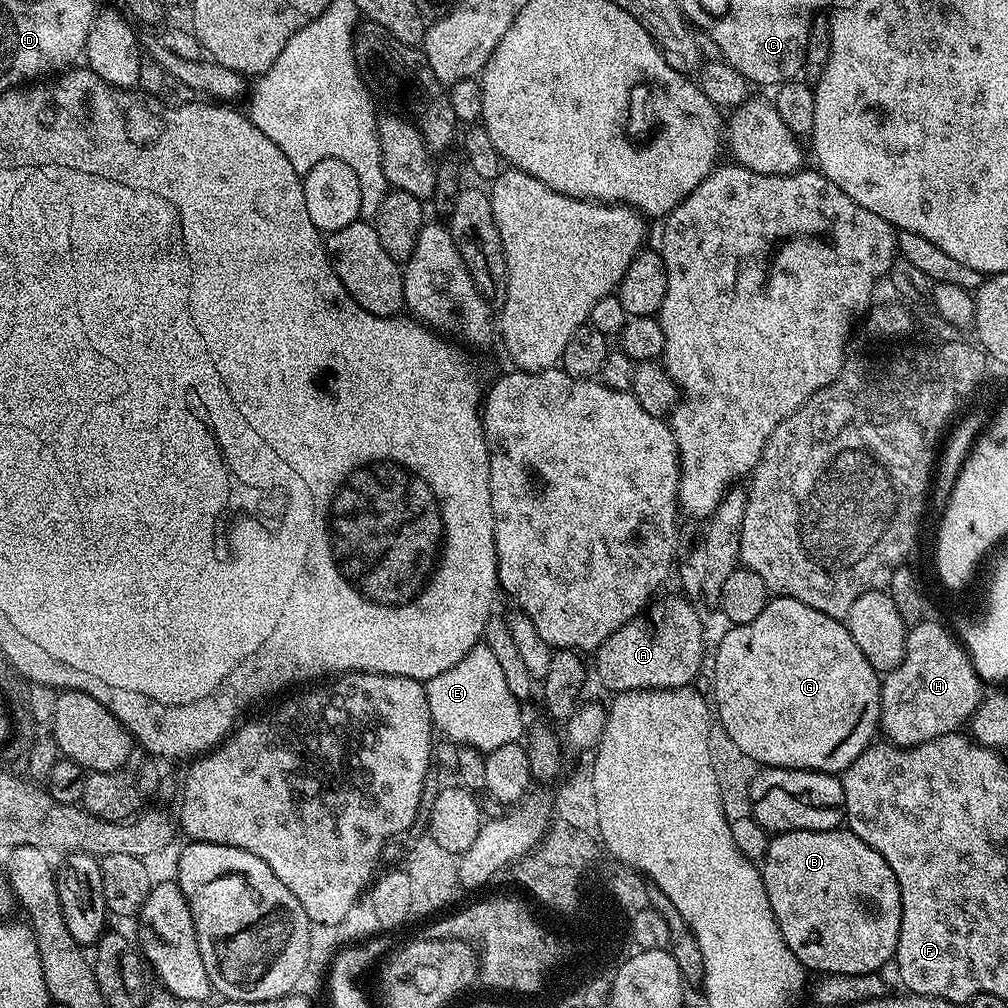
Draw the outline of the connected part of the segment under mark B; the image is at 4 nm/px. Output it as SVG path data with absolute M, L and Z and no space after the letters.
M798 830L797 832L781 832L773 835L768 841L768 849L762 861L762 875L764 877L764 889L766 898L770 898L770 910L774 910L774 918L780 927L784 944L790 946L790 950L803 964L809 973L831 974L833 976L867 976L879 973L884 963L891 961L896 955L898 946L898 934L902 922L902 898L898 890L898 882L894 878L894 870L862 838L858 838L853 832L847 830L833 830L831 832L811 832L810 830Z

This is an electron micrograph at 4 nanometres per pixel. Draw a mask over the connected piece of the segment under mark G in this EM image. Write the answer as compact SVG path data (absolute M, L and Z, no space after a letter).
M778 596L769 599L766 610L762 610L762 614L758 614L758 618L754 618L754 622L750 622L749 624L738 624L729 627L727 630L729 632L721 638L720 645L716 648L716 704L714 700L714 712L718 717L718 724L725 728L727 734L729 734L729 738L733 740L738 751L744 751L749 758L760 766L767 766L769 768L807 768L810 772L831 772L833 774L840 774L843 773L845 768L849 768L851 764L867 750L869 744L873 743L875 736L872 735L877 735L878 725L880 723L880 686L882 680L876 668L870 666L870 662L866 662L866 654L862 654L862 650L858 650L858 642L854 642L854 638L850 634L847 623L822 614L822 610L814 610L814 606L806 606L806 602L798 602L794 598Z

